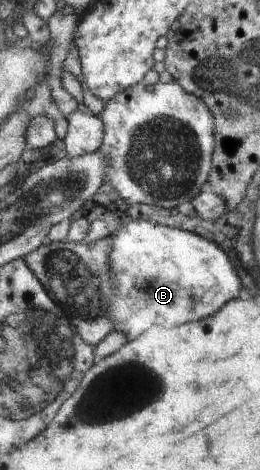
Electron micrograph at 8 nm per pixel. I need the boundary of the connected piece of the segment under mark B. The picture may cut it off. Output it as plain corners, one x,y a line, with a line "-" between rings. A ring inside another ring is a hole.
140,220
140,222
130,222
126,224
124,228
120,229
118,234
113,234
112,238
112,278
116,280
114,282
114,298
112,298
112,320
116,324
118,331
124,332
129,337
129,340
134,340
138,337
142,337
144,333
147,333
154,325
175,327
178,325
188,324
188,322
194,322
197,320
204,320
204,318
210,318
214,314
218,314
220,310
224,308
231,300
241,298
242,290
244,290
244,282
240,278
240,274
236,272
230,256
226,254
226,250
222,248
217,242
208,240
202,235
190,232
189,230
172,228
164,224
154,224
154,222
148,222
147,220

